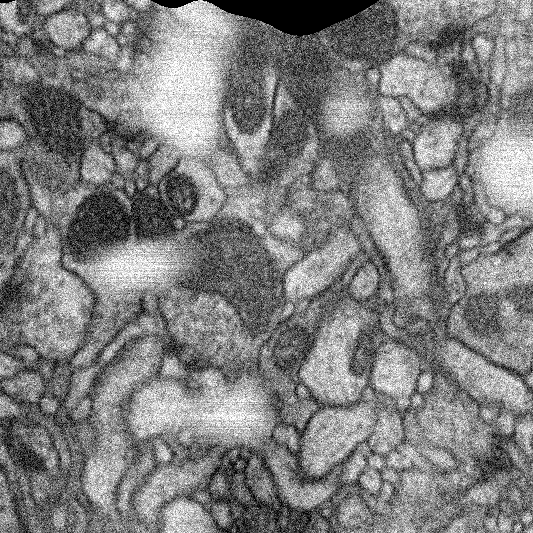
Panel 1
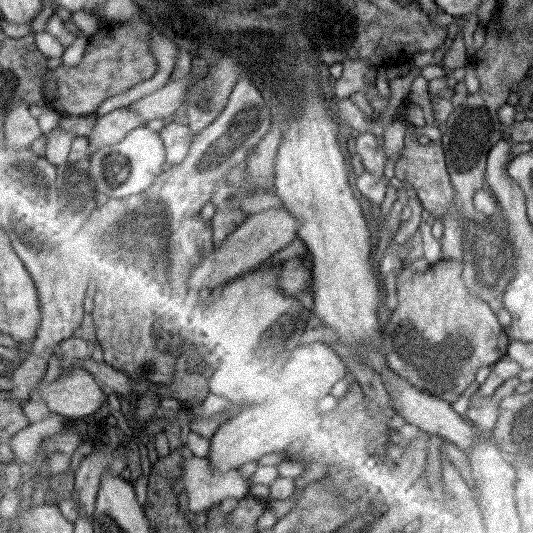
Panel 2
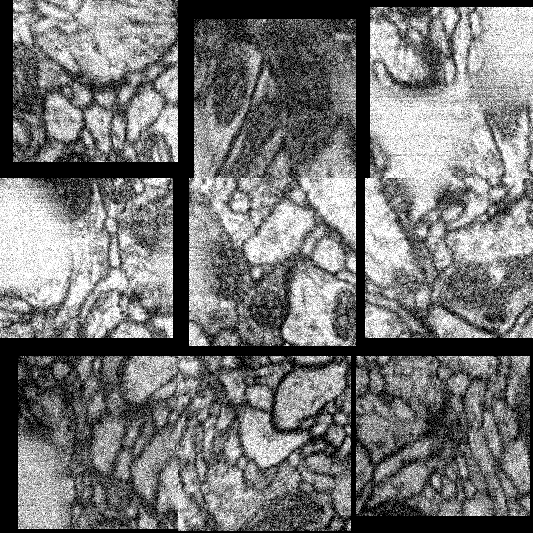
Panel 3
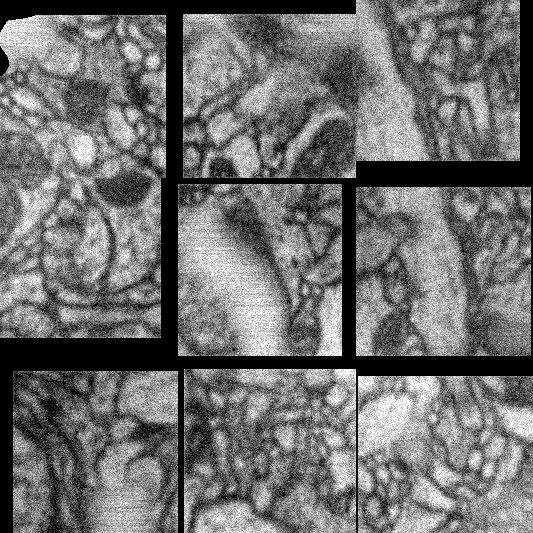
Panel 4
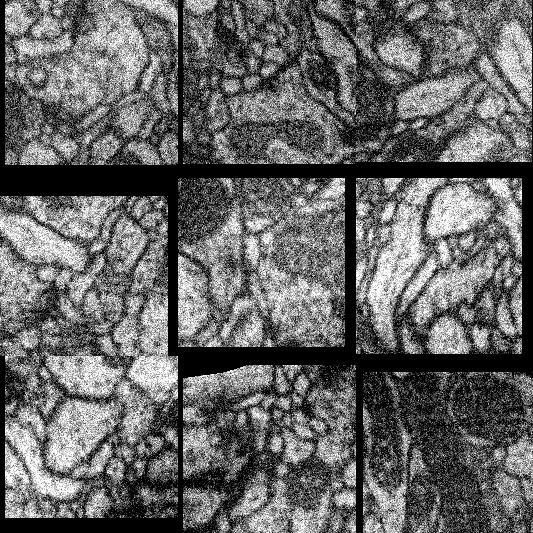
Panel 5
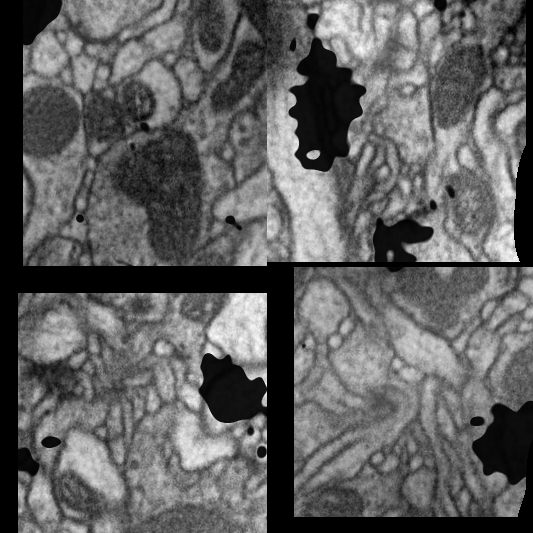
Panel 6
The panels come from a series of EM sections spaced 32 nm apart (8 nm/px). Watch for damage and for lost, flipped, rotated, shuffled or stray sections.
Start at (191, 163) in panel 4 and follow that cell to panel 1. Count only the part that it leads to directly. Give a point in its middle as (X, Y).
(141, 179)

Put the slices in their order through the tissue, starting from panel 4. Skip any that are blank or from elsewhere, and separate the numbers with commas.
4, 2, 6, 3, 1, 5

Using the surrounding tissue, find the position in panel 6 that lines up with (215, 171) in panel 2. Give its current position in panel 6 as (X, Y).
(228, 112)

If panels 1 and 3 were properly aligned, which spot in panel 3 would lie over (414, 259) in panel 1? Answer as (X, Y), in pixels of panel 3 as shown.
(378, 228)

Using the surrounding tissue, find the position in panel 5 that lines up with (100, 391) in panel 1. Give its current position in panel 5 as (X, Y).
(405, 194)

